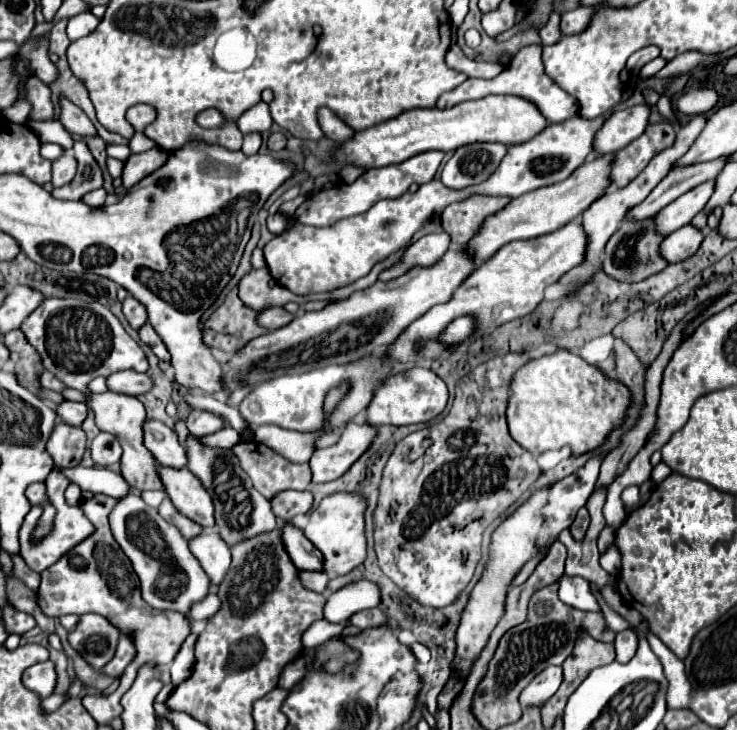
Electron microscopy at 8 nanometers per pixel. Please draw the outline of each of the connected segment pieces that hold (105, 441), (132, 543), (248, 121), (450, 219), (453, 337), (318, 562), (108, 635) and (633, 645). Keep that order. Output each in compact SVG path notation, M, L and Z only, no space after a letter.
M99 433L91 443L91 457L95 465L109 467L113 463L119 463L121 457L121 445L111 433Z
M131 493L117 499L109 523L115 541L133 563L133 569L141 581L143 599L155 609L173 609L189 615L191 603L207 595L209 577L191 555L187 539L179 533L179 529L167 523L159 511L149 507L141 497Z
M259 101L257 105L253 105L251 109L247 109L237 121L237 127L243 135L249 135L249 133L265 133L271 129L273 125L273 119L271 119L271 113L269 113L269 105Z
M475 195L467 201L449 205L441 215L441 227L449 233L451 245L459 247L465 245L473 233L477 231L479 223L487 217L503 209L511 199L509 197L483 197Z
M459 317L445 329L441 341L449 343L449 345L455 345L455 343L461 343L461 341L469 339L471 333L473 333L473 321L469 317Z
M283 523L283 543L297 569L323 571L323 555L319 553L319 549L315 549L315 545L311 545L311 541L307 541L299 527Z
M81 615L81 623L69 633L69 643L93 669L103 669L115 655L121 631L103 615Z
M621 631L615 637L615 651L617 651L617 661L627 663L633 659L637 651L637 635L633 631Z

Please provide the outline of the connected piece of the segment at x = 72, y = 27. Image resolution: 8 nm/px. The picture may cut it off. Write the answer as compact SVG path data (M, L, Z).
M85 11L85 13L79 13L79 15L73 15L69 19L69 25L67 25L67 35L71 41L77 41L85 35L89 35L95 27L99 25L99 19L91 13L91 11Z

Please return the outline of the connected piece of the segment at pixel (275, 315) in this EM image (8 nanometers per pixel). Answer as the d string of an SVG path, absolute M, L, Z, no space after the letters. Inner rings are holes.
M271 307L271 309L265 309L257 315L257 321L259 325L263 325L265 329L279 329L283 325L287 325L287 321L291 321L295 315L293 313L287 313L283 307Z

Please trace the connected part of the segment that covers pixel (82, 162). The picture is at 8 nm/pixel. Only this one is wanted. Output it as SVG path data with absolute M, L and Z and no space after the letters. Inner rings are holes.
M75 141L73 155L79 161L77 175L69 185L53 189L52 195L55 198L83 199L85 193L103 187L103 173L101 173L95 157L91 157L91 151L87 149L87 145L83 141Z

